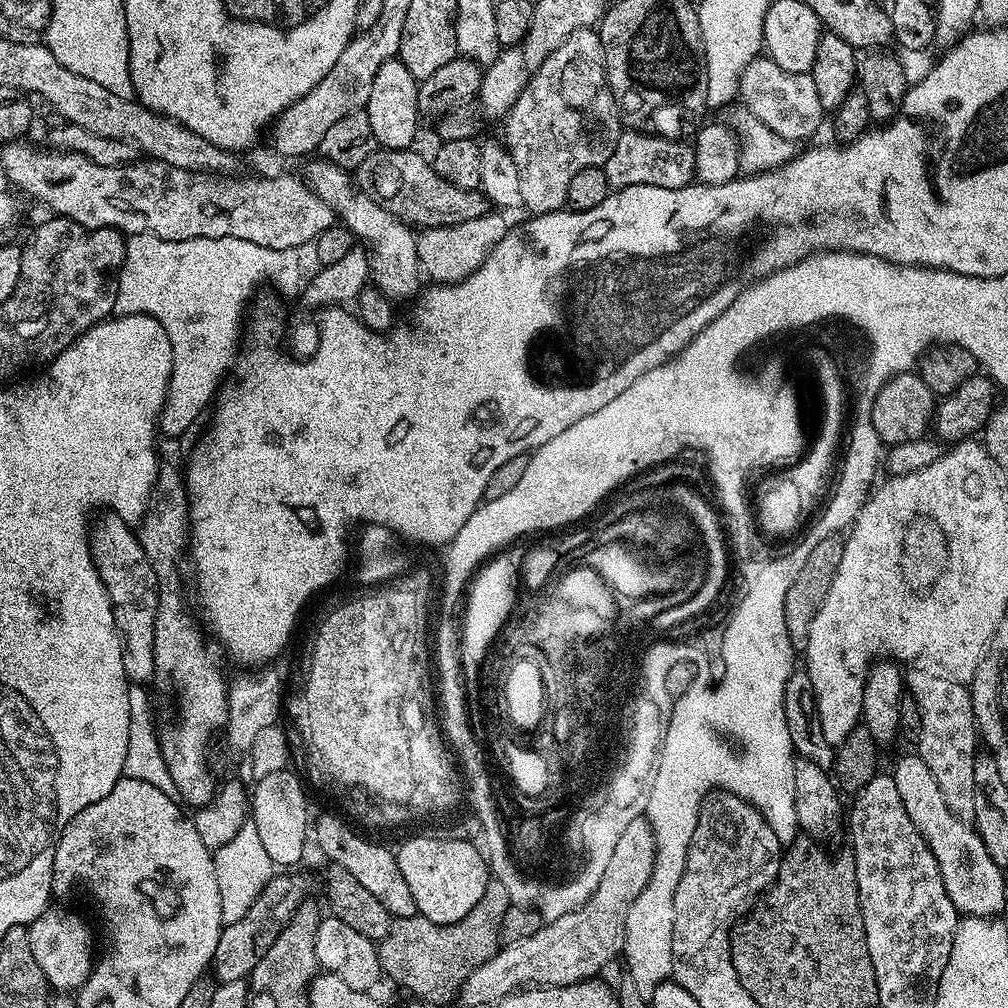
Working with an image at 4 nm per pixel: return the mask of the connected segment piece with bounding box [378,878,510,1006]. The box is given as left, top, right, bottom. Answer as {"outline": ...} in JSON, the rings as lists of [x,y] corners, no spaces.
{"outline":[[[492,878],[482,898],[478,898],[478,906],[458,922],[435,924],[419,914],[395,917],[386,938],[378,942],[383,975],[405,988],[409,997],[423,1000],[425,1005],[448,1004],[451,1000],[453,1003],[461,982],[500,951],[500,927],[509,903],[506,886]]]}

